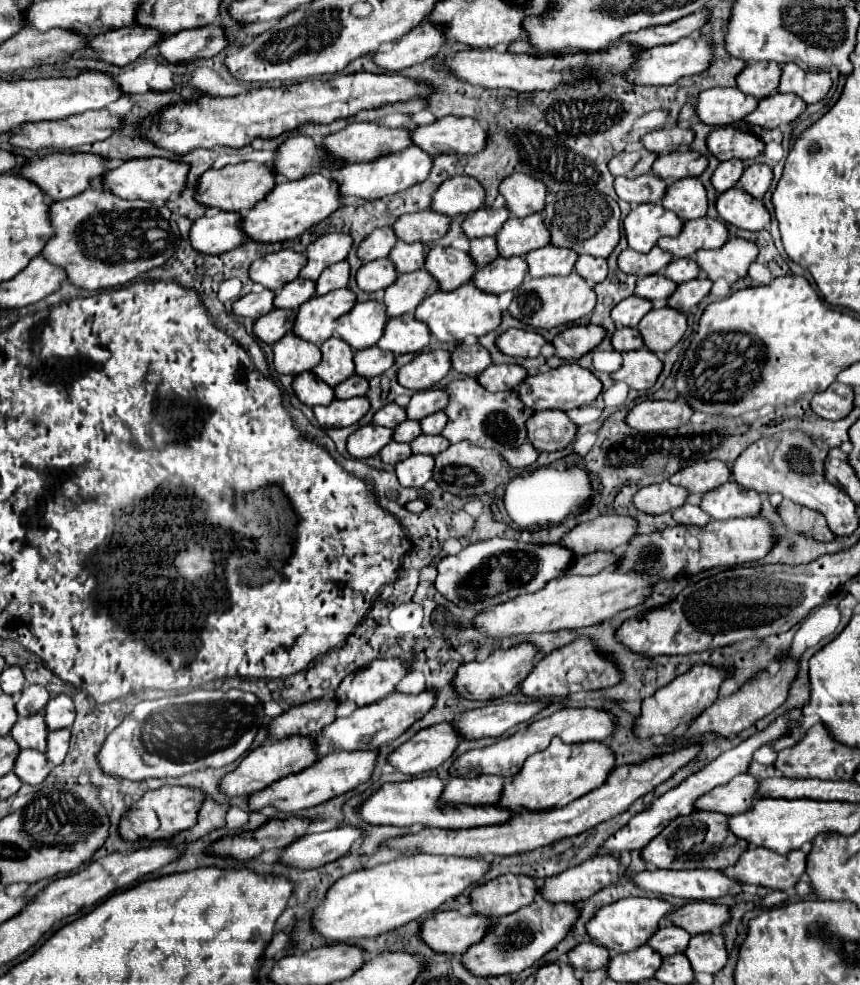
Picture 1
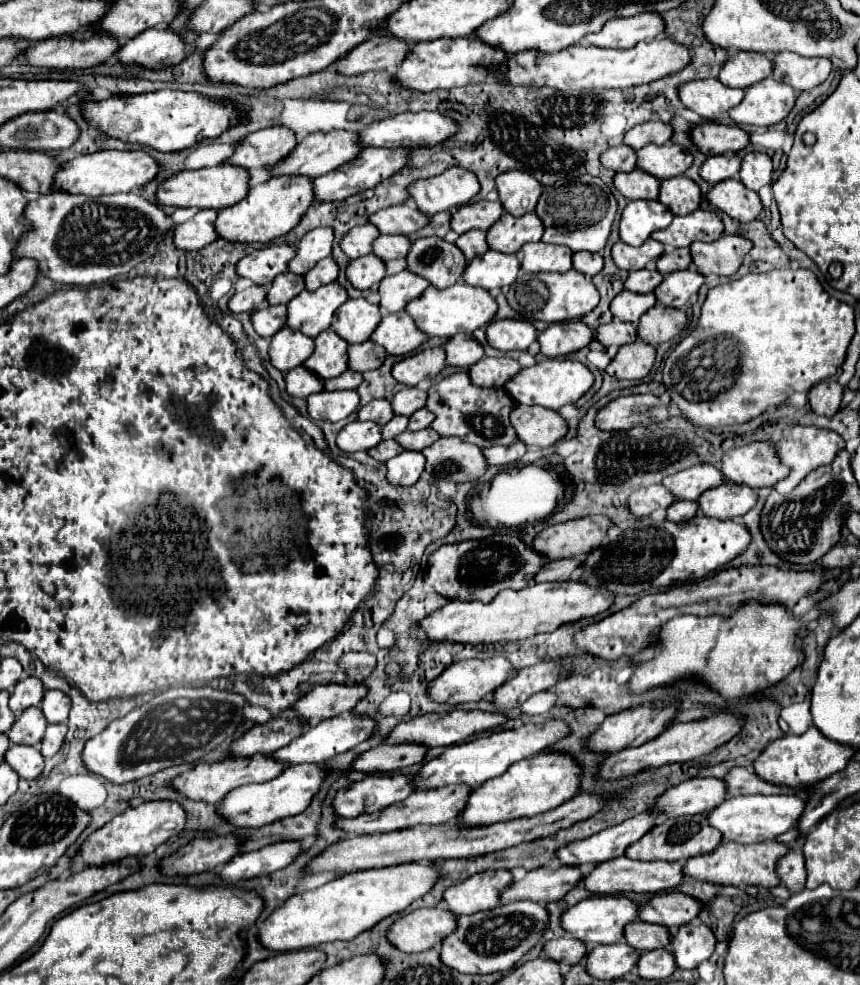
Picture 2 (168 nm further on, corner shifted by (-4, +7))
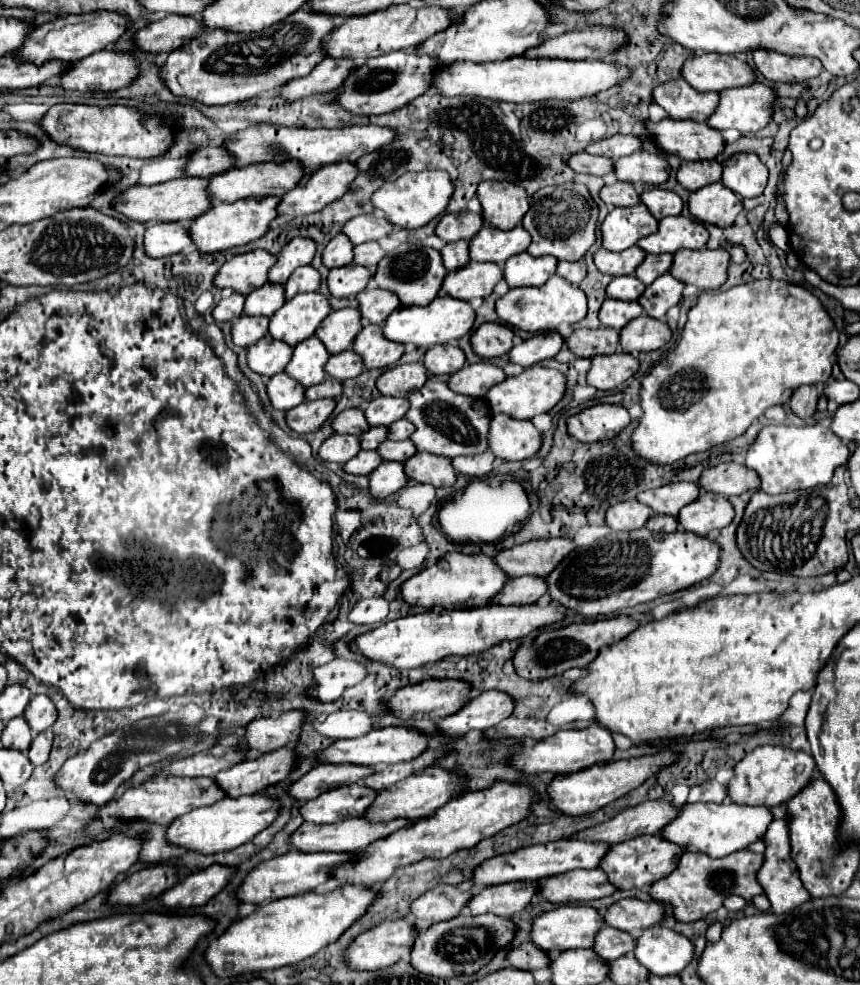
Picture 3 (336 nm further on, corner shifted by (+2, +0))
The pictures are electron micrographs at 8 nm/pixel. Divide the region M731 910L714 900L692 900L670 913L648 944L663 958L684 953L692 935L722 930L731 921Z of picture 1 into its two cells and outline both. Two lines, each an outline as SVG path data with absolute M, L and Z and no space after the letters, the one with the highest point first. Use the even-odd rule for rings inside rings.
M692 900L670 913L667 921L681 926L690 935L722 930L732 918L731 907L714 900Z
M667 921L651 936L648 944L654 947L663 958L678 953L684 953L688 947L692 935L681 926Z

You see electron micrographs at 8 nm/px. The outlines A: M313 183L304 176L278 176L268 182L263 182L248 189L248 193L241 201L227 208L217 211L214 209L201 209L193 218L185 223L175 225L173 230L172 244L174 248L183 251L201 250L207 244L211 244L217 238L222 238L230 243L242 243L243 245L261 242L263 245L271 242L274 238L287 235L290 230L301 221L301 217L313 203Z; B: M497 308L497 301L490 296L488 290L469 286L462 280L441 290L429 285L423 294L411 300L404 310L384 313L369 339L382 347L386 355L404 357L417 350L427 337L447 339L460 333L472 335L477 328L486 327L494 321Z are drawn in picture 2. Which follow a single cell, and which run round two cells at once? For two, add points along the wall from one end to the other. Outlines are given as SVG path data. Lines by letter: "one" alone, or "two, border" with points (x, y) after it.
A: two, border (218, 211), (214, 220), (214, 231), (219, 237)
B: two, border (404, 310), (414, 325), (427, 336)

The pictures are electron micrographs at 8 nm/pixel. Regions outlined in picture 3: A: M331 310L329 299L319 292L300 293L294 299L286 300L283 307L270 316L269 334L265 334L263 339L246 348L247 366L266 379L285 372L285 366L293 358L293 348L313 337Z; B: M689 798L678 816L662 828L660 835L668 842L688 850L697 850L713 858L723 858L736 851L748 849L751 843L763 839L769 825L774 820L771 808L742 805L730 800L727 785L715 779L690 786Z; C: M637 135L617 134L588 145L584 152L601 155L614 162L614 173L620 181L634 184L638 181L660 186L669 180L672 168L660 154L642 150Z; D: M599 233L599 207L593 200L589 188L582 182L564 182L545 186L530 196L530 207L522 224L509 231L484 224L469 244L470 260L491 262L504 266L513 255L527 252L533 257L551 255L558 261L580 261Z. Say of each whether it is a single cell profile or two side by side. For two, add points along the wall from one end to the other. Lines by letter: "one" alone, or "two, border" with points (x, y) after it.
A: two, border (269, 334), (281, 341), (293, 347)
B: two, border (729, 800), (724, 800), (720, 803), (709, 801), (687, 803)
C: two, border (641, 150), (635, 150), (631, 154), (621, 156), (614, 162)
D: two, border (522, 224), (531, 238), (526, 251)

